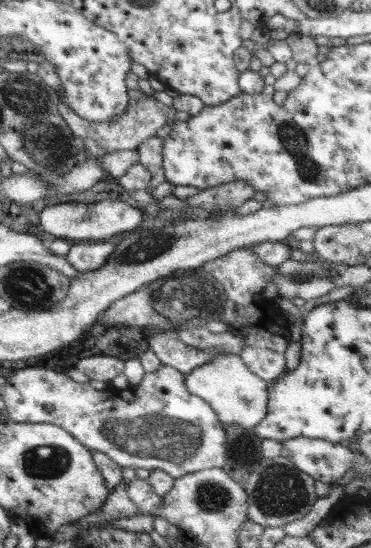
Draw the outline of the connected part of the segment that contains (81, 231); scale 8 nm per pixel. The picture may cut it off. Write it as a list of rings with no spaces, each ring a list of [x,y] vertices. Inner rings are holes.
[[[104,200],[101,202],[92,202],[91,204],[81,204],[68,202],[56,206],[48,206],[40,214],[40,230],[45,234],[54,234],[58,238],[72,238],[72,240],[92,240],[100,242],[104,238],[110,238],[118,232],[131,230],[134,232],[136,226],[141,226],[143,214],[136,208],[132,208],[124,202],[115,202]]]

